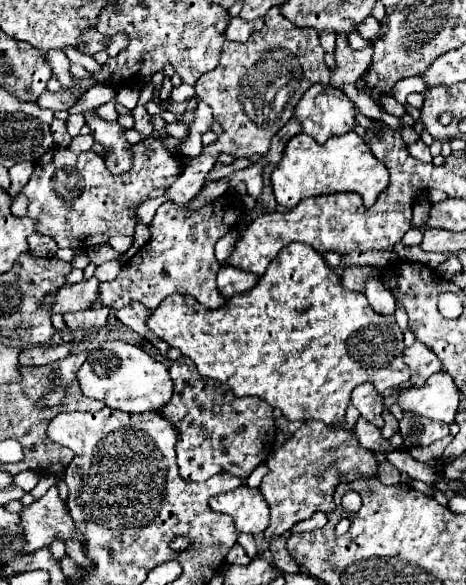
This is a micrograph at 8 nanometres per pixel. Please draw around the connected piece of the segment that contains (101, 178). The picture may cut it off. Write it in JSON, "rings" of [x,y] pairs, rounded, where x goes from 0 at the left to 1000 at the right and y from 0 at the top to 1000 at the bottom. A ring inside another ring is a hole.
{"rings":[[[326,197],[326,214],[326,231],[283,248],[283,292],[266,299],[240,299],[223,285],[223,275],[197,258],[163,265],[146,251],[116,251],[94,262],[43,326],[60,337],[60,371],[82,374],[77,395],[112,405],[124,422],[155,426],[219,419],[245,402],[283,403],[292,379],[279,356],[313,340],[322,326],[365,320],[395,292],[395,268],[365,262],[352,248],[361,227],[348,197]],[[318,248],[330,251],[330,265],[322,272],[309,268],[309,255]]]}

